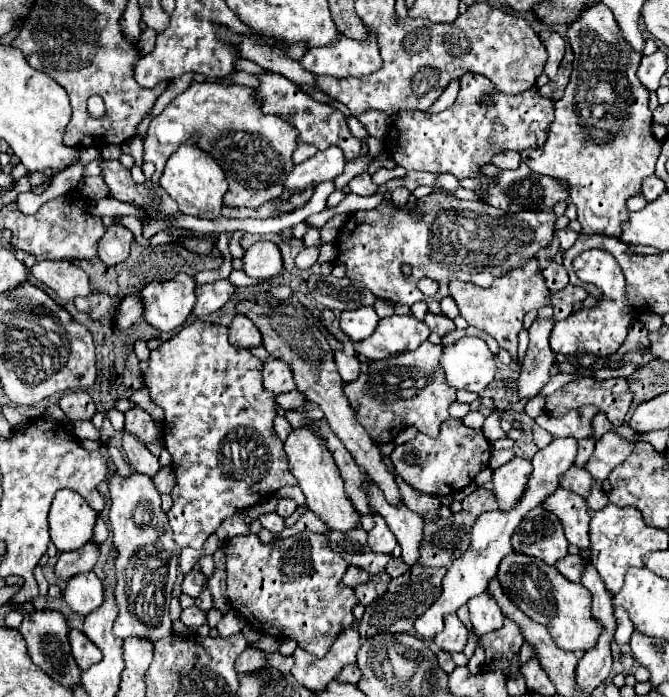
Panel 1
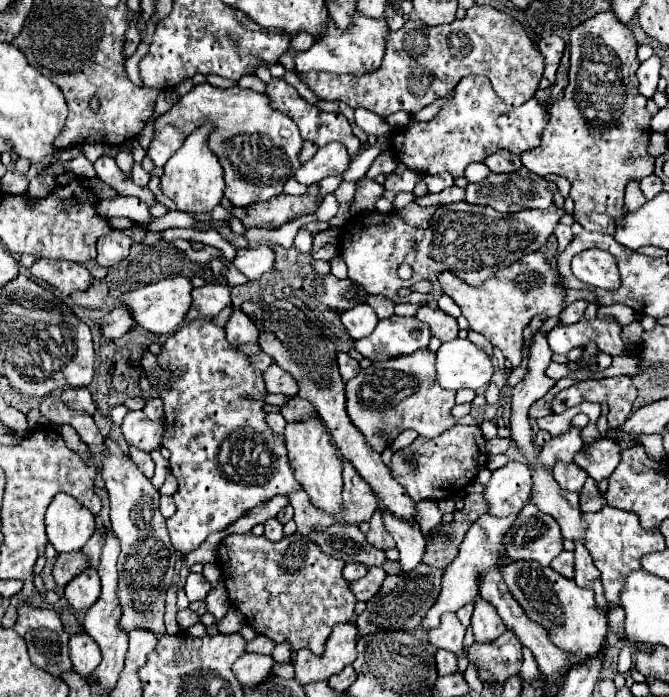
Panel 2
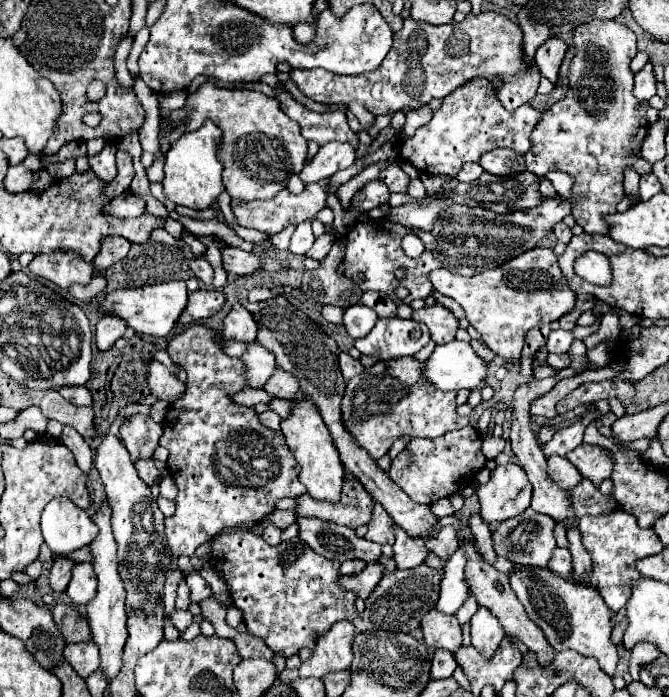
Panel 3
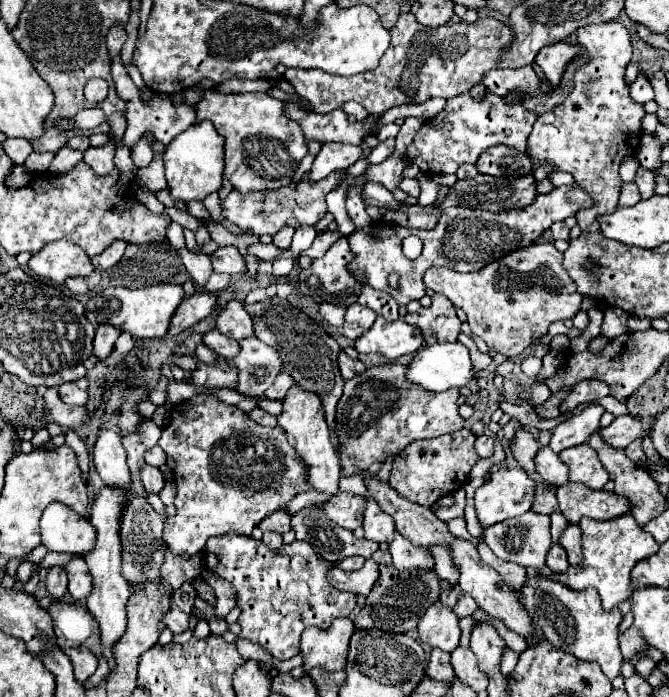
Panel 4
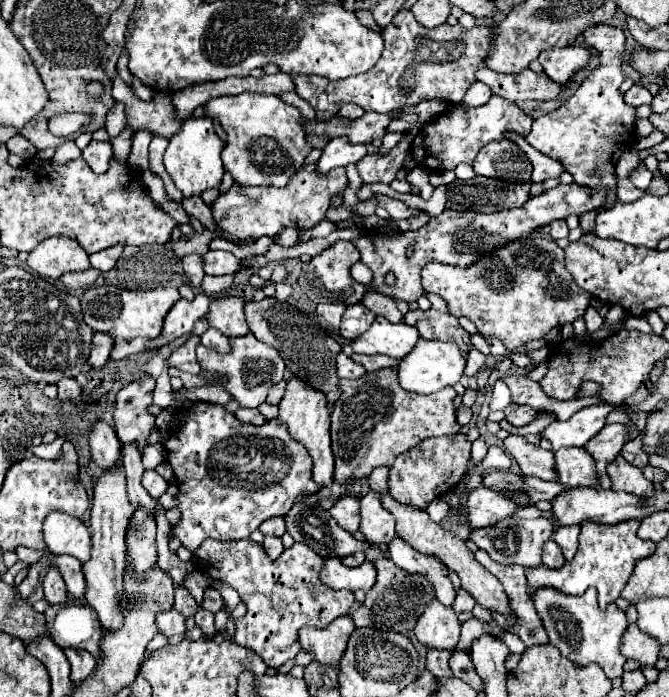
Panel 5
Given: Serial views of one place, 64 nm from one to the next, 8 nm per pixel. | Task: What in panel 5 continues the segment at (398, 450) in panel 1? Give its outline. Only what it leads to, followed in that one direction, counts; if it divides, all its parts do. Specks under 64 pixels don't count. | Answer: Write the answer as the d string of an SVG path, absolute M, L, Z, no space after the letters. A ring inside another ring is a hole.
M454 434L444 438L428 438L416 448L400 454L388 474L388 494L400 504L426 510L434 498L440 498L446 492L454 490L456 484L462 480L468 468L470 446L472 444L466 440L464 434Z

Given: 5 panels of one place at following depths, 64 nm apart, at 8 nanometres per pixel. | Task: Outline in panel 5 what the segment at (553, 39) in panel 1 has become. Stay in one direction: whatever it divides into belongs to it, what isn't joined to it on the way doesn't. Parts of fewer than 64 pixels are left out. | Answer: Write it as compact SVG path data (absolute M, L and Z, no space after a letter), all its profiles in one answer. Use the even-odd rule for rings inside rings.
M566 46L566 48L552 48L544 50L538 56L538 62L544 68L544 74L564 86L574 78L574 74L584 68L590 60L590 50L580 46Z

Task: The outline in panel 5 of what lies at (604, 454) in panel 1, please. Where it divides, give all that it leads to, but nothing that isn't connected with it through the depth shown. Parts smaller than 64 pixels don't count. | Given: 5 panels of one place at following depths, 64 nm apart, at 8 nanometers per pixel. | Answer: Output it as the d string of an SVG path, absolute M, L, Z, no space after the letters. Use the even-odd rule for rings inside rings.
M562 448L554 452L556 472L566 486L592 486L598 488L598 476L592 456L584 448Z

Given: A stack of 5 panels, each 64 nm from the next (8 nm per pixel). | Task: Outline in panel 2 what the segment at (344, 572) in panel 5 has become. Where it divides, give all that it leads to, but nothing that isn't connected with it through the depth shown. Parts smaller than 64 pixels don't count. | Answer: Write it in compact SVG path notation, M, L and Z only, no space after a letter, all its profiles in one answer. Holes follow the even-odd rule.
M368 568L366 576L356 580L356 582L350 582L350 590L354 592L354 596L362 602L368 602L382 586L382 580L386 578L386 572L384 568Z

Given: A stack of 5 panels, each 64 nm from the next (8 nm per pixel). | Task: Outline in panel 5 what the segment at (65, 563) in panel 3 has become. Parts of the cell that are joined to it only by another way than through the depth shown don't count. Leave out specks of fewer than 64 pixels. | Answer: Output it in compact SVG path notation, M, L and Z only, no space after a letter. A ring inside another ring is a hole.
M50 568L42 580L42 588L44 588L44 598L48 600L48 604L64 604L68 600L68 592L66 592L66 584L60 576L60 572L56 572L54 568Z

